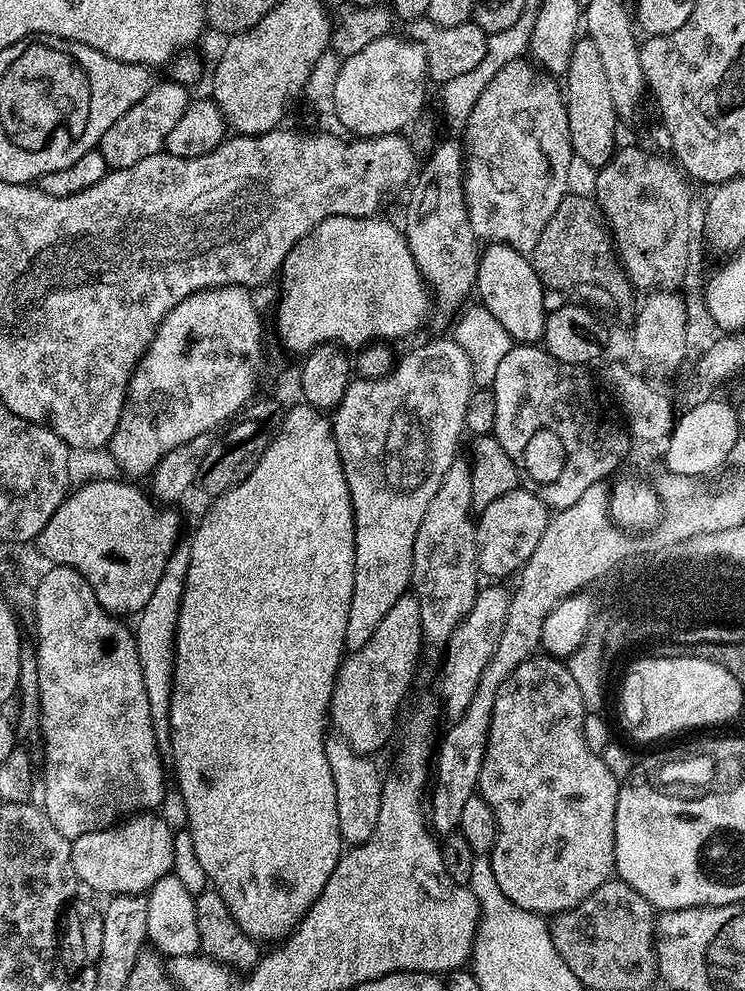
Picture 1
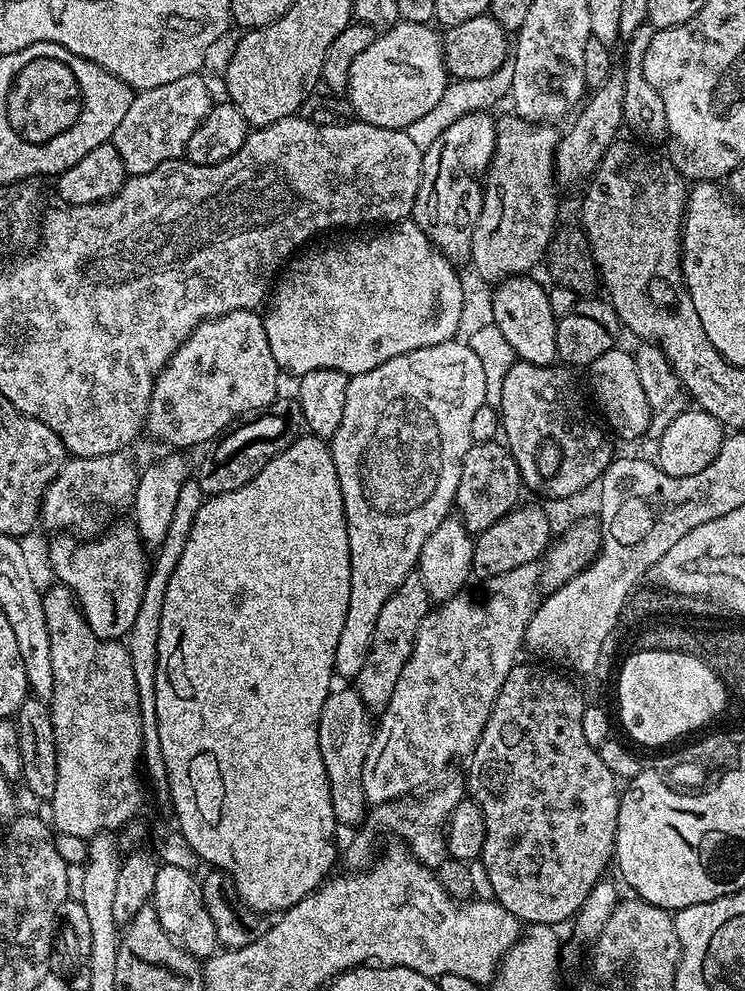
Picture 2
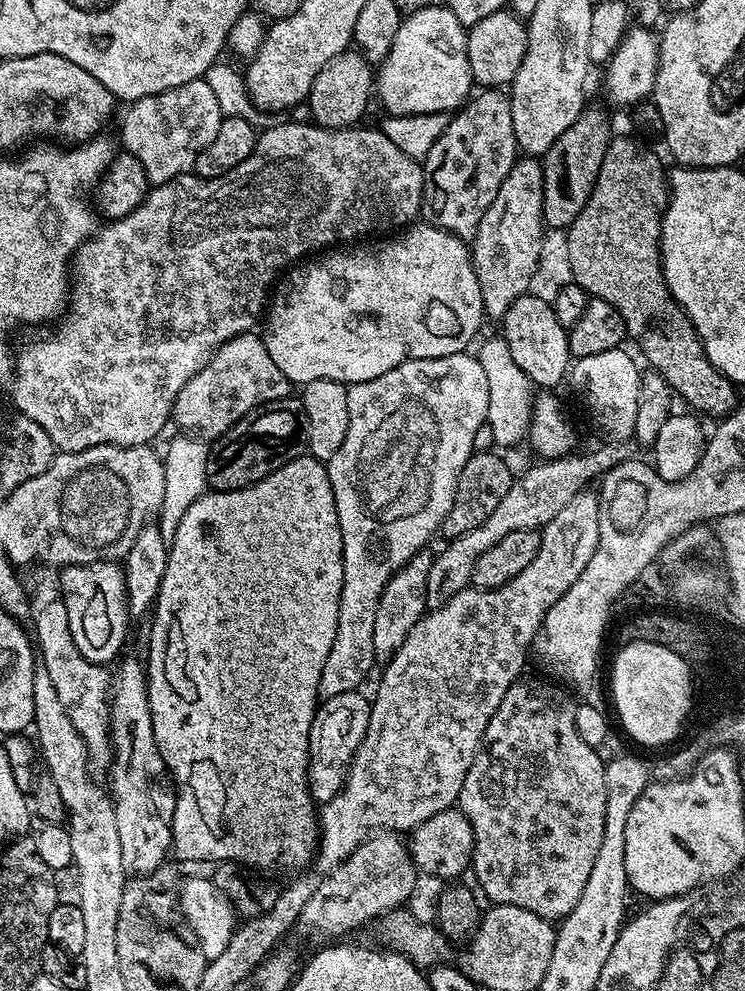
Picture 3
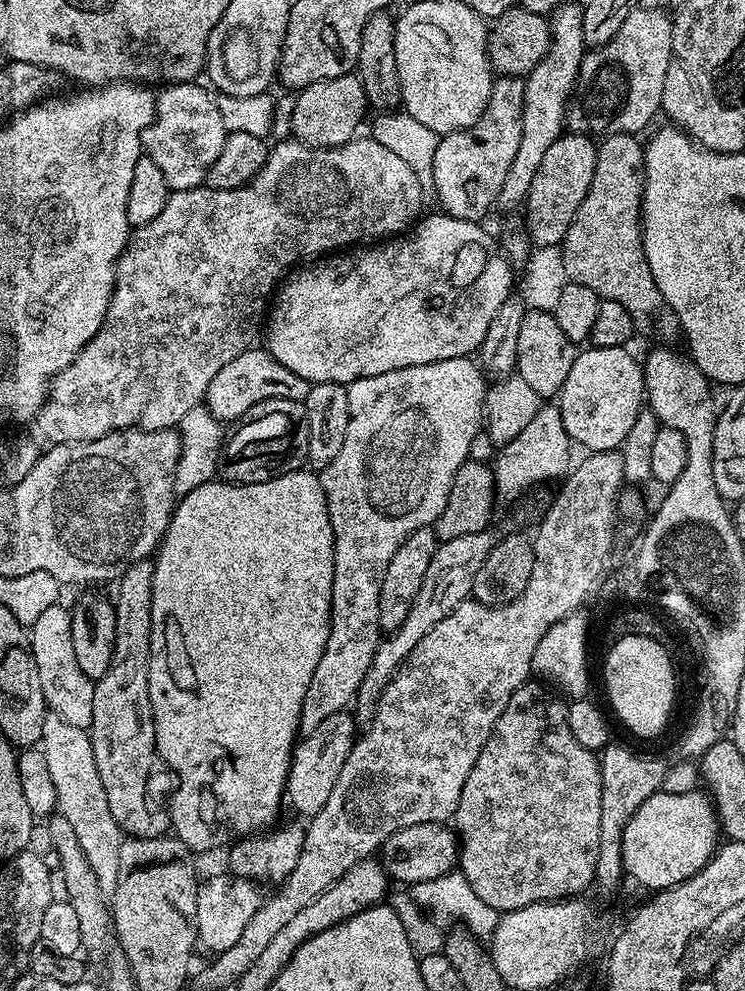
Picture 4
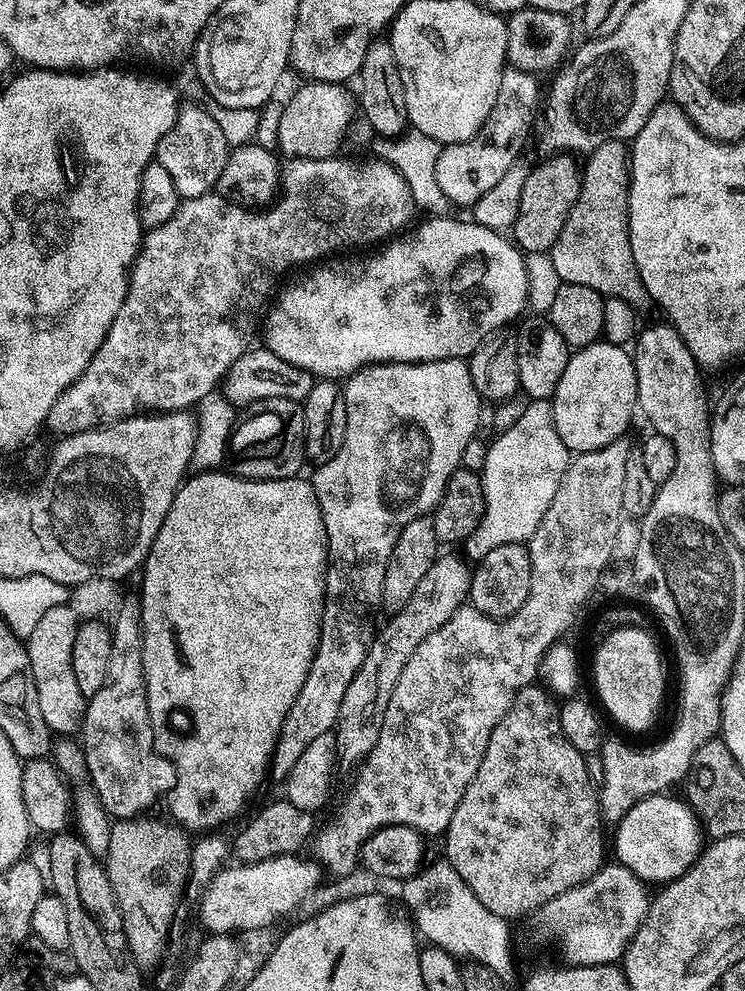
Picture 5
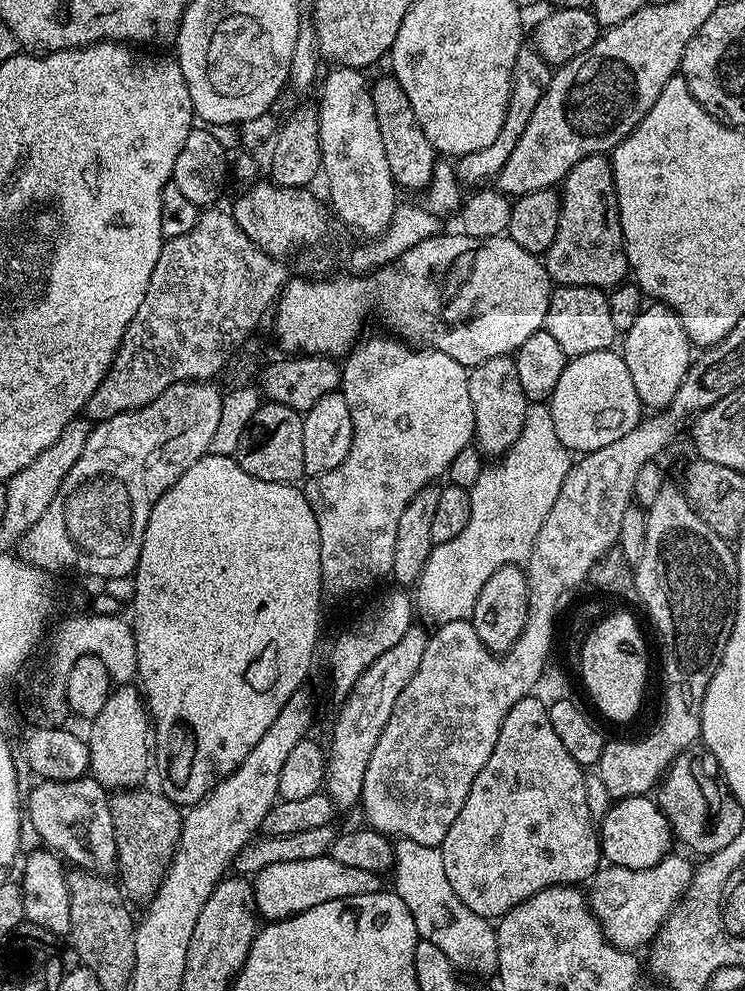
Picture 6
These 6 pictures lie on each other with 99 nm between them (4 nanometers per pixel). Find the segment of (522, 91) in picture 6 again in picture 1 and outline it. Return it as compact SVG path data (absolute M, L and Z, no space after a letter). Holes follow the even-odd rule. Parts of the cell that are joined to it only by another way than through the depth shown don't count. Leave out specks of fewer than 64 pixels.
M442 140L427 153L425 160L428 161L419 165L418 175L407 193L408 213L404 216L402 231L428 286L435 311L437 308L440 312L456 314L465 307L464 299L473 295L481 249L470 226L464 197L465 149L452 140Z

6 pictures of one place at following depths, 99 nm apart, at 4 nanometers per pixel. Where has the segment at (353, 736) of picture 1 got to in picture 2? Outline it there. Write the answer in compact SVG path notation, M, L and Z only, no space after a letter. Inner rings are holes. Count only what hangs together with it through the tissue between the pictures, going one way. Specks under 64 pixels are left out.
M418 574L408 576L406 582L402 582L402 586L398 586L398 590L390 594L390 598L386 598L386 606L382 606L378 622L374 622L370 654L362 670L354 678L356 693L373 713L383 712L390 702L390 694L394 694L394 686L402 674L402 666L406 666L414 648L418 626L424 621L429 610L430 597L426 594L426 586L422 586L422 578Z

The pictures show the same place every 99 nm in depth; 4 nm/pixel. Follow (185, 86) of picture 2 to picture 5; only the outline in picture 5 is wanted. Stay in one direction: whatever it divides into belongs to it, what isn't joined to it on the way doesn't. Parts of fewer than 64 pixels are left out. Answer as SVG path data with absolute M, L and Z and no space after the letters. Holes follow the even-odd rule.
M181 107L180 115L176 117L176 124L164 136L156 151L156 160L170 173L170 178L178 190L178 194L185 200L207 196L215 189L218 178L228 161L230 149L226 137L222 134L222 126L218 126L215 115L204 108Z

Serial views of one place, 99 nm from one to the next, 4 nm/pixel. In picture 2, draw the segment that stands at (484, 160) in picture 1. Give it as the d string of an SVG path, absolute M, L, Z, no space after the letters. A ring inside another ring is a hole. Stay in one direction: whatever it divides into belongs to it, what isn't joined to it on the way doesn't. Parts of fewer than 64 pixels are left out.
M509 114L509 116L499 117L496 120L496 149L494 150L494 154L492 155L492 161L490 162L490 166L488 167L488 174L486 179L483 181L482 187L484 189L484 205L482 206L482 210L478 214L478 222L474 226L474 230L472 231L472 259L470 261L471 267L476 267L476 272L481 276L484 280L492 280L491 282L499 282L502 280L508 279L509 276L522 276L528 273L531 273L533 270L532 267L535 266L536 263L539 262L540 259L545 259L546 253L549 251L550 245L554 239L554 233L557 231L558 223L556 224L556 192L558 193L558 185L556 182L556 146L558 143L558 132L555 132L553 125L551 123L545 122L542 124L534 124L530 120L524 120L518 115Z

